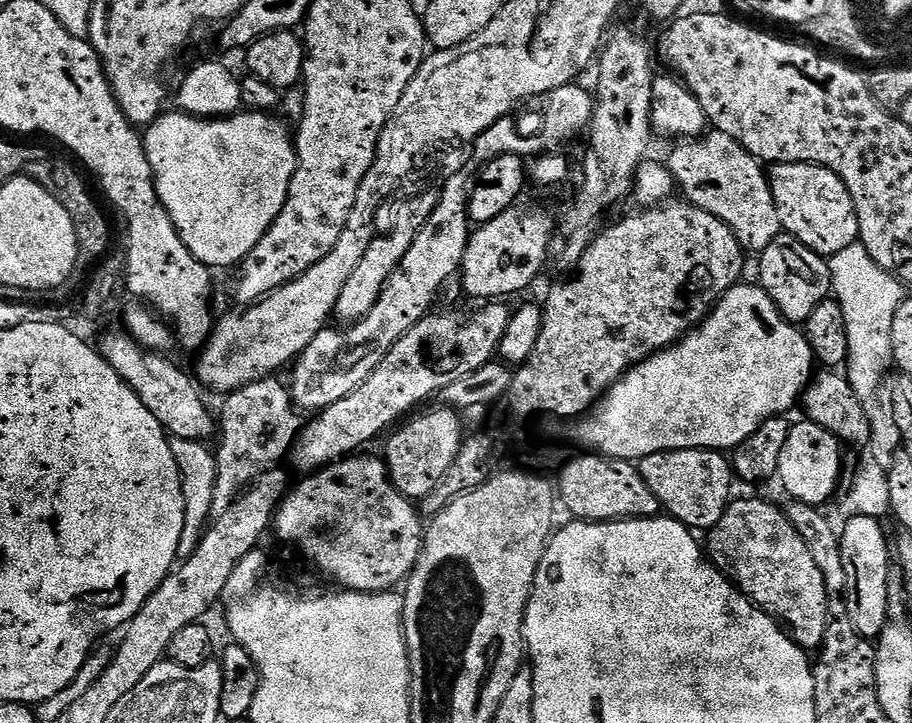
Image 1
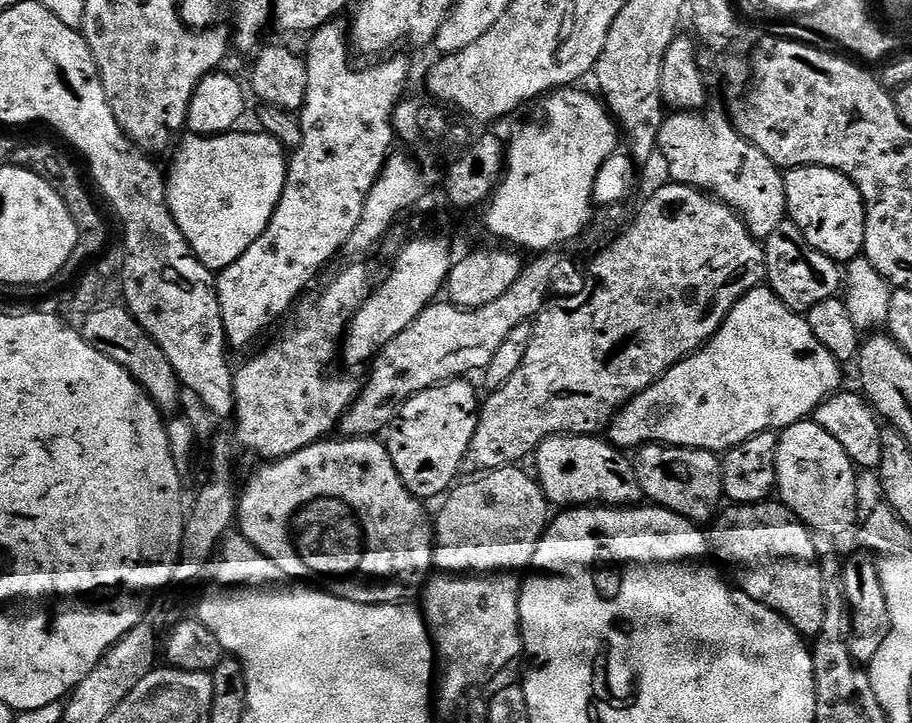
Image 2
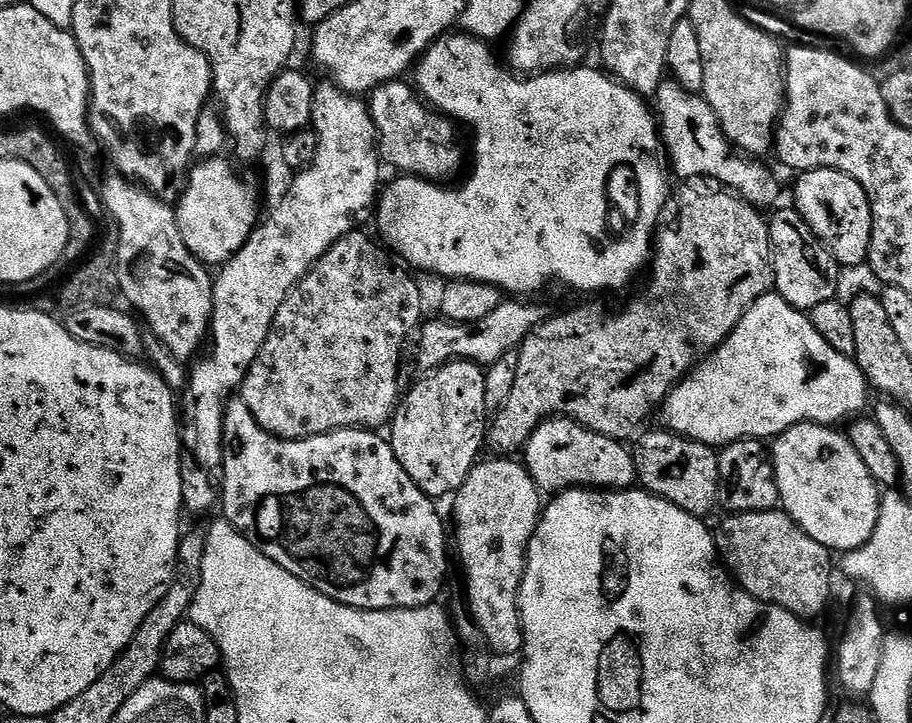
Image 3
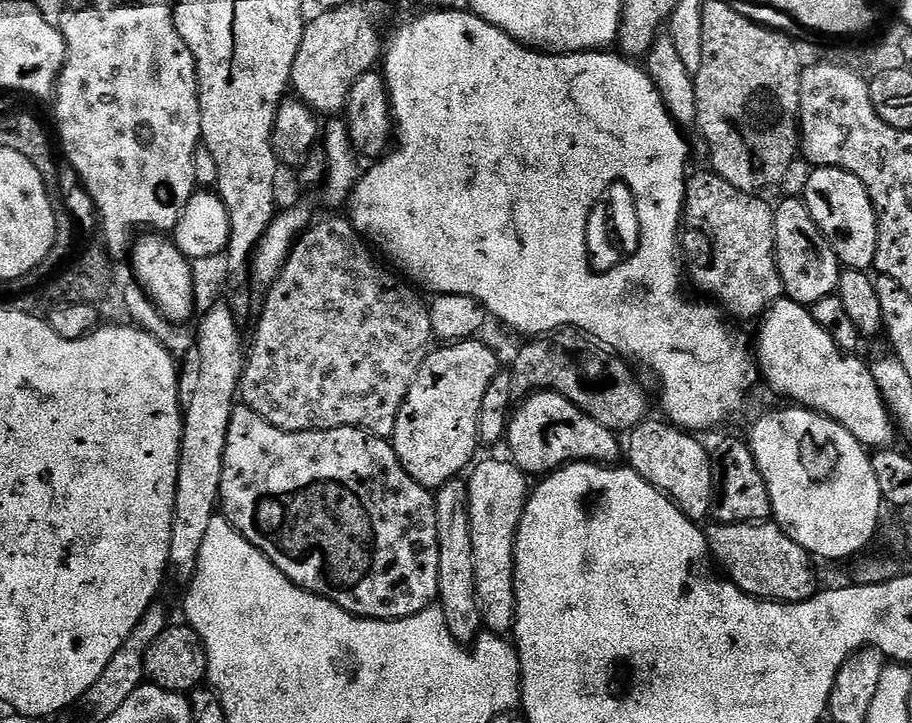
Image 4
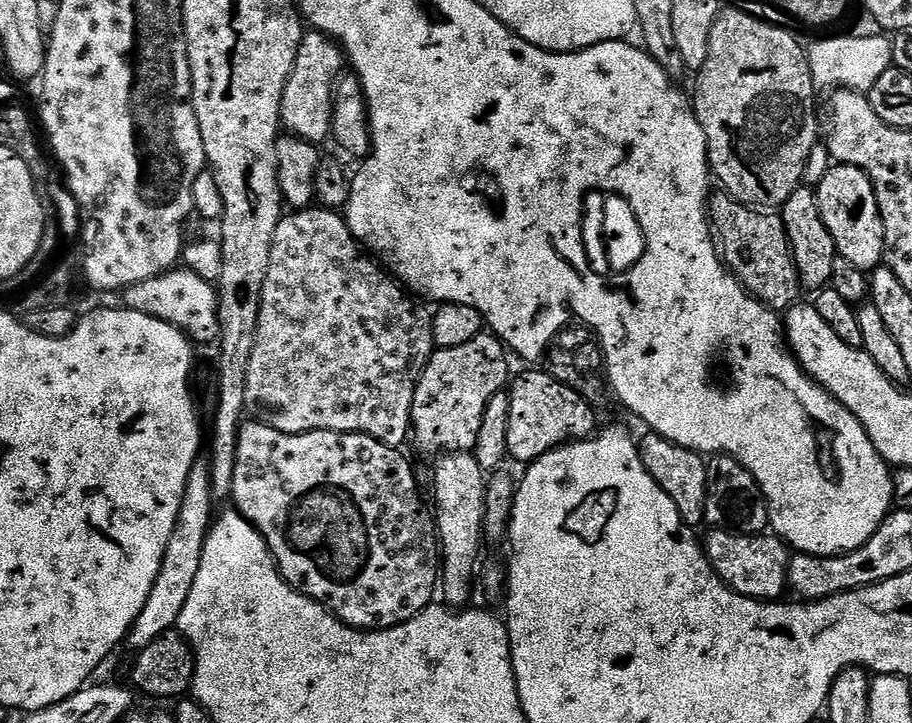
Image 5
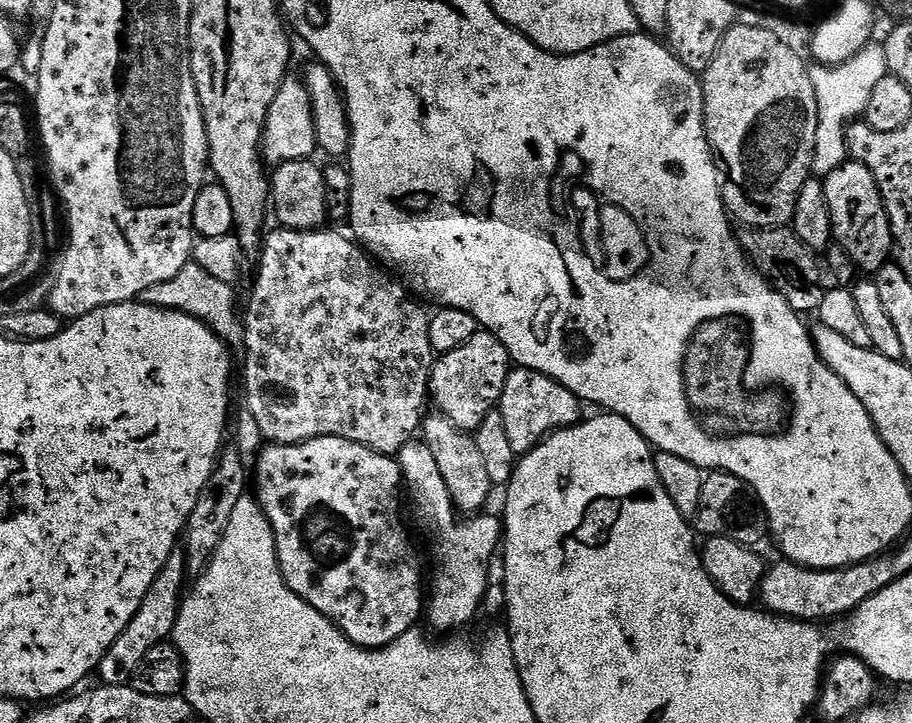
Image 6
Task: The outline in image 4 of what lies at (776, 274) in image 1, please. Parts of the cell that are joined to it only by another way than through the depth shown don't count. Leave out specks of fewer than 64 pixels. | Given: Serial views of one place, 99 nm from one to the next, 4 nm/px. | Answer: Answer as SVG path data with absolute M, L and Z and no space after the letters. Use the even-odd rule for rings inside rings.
M784 198L781 204L775 205L774 230L776 231L776 261L782 274L784 283L784 295L787 299L799 304L810 306L822 298L833 295L840 280L842 265L840 259L834 254L834 250L828 244L828 237L818 230L818 226L810 218L810 210L804 205L803 199Z

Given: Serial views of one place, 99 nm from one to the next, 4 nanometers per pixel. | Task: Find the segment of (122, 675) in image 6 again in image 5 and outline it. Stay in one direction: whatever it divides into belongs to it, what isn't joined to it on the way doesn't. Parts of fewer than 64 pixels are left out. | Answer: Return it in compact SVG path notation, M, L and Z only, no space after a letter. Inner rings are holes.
M204 458L197 460L186 482L186 494L182 498L182 510L178 510L178 522L174 522L174 534L170 534L170 542L166 542L166 554L162 554L158 578L154 578L154 590L150 590L150 598L146 598L142 614L138 614L134 626L127 634L126 648L129 648L129 653L140 652L146 646L150 646L150 642L173 631L182 614L182 606L186 606L186 598L190 598L194 578L198 578L198 570L202 566L202 550L206 546L208 531L214 523L211 477L209 461Z

